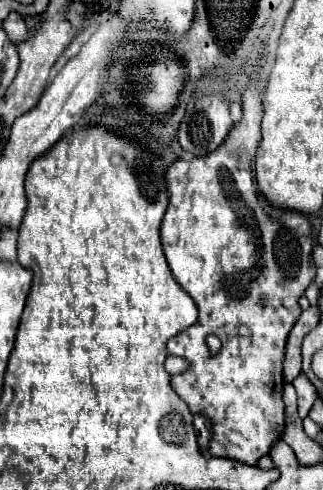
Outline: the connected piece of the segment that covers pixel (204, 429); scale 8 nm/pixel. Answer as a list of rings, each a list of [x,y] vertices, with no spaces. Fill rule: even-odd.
[[[195,415],[193,427],[195,427],[195,431],[197,431],[199,449],[205,453],[207,447],[209,447],[209,439],[211,439],[211,425],[209,425],[209,421],[207,421],[203,415]]]

